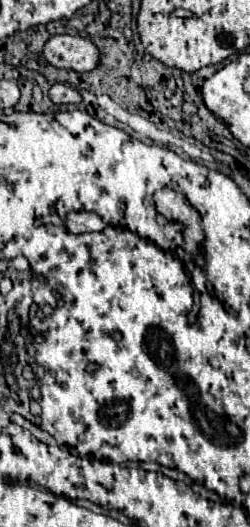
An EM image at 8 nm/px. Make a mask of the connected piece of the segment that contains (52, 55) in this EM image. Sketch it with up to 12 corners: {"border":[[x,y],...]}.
{"border":[[58,34],[44,44],[56,68],[88,72],[100,54],[88,38]]}

